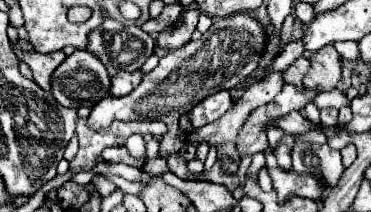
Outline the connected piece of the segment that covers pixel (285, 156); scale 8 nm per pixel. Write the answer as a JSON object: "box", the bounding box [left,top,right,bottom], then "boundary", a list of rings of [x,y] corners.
{"box":[275,135,295,169],"boundary":[[[285,135],[277,147],[275,147],[275,157],[277,157],[277,163],[279,167],[283,169],[291,169],[291,147],[293,147],[293,141],[295,141],[295,135]]]}

